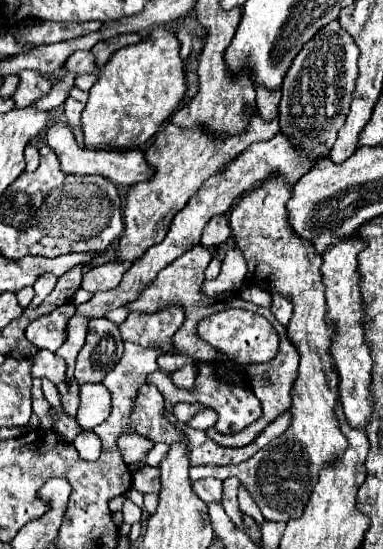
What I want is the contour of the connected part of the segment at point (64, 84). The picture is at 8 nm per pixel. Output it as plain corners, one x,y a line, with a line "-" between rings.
63,74
61,80
53,84
51,94
49,94
49,96
43,96
43,98
37,100
33,106
41,108
41,110
53,110
53,108
61,106
61,104
69,98
69,92
71,92
71,88
73,88
73,84
75,84
75,78
77,78
77,74

